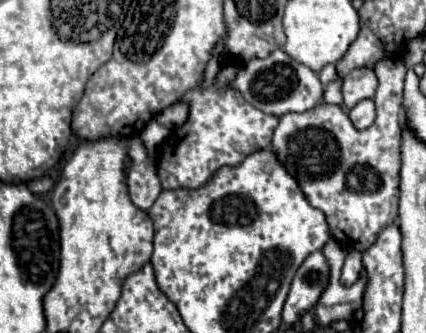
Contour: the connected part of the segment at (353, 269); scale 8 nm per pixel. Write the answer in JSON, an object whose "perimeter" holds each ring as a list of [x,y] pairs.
{"perimeter":[[[352,250],[352,252],[348,252],[348,256],[346,256],[340,282],[342,282],[344,286],[352,286],[352,284],[360,278],[360,272],[362,272],[362,254],[360,254],[358,250]]]}

